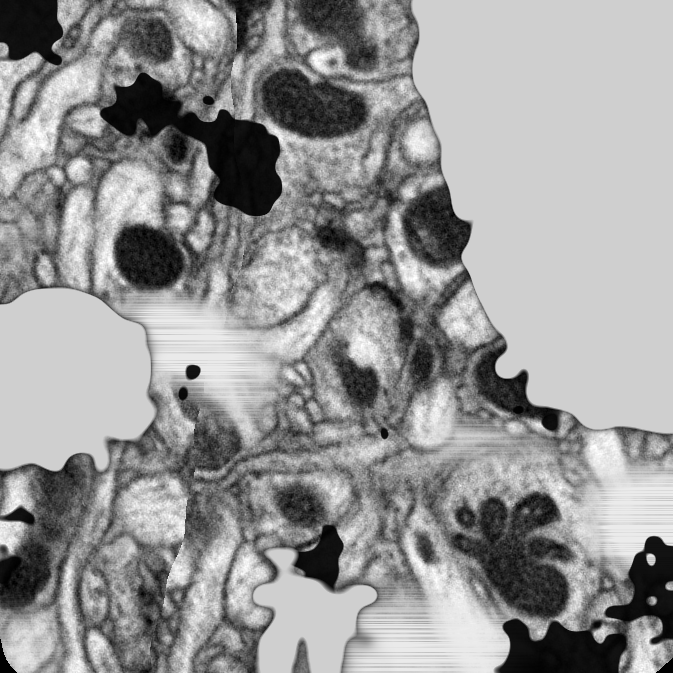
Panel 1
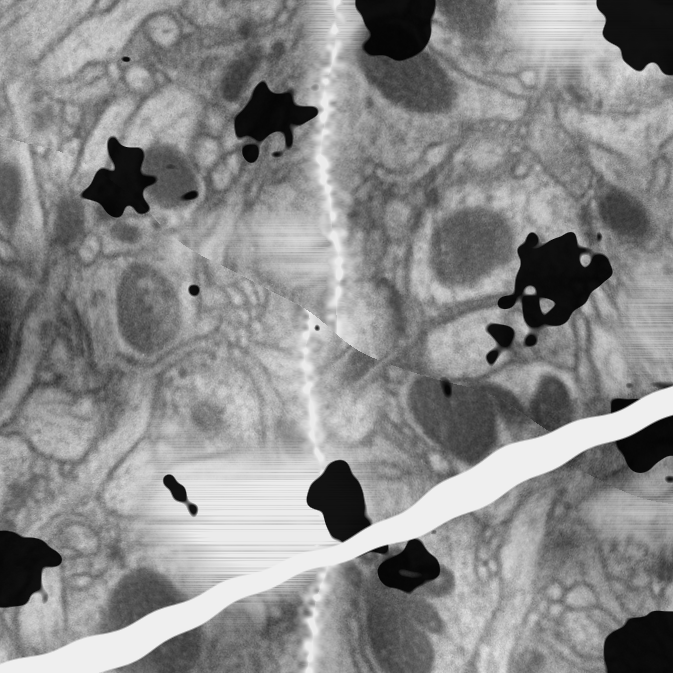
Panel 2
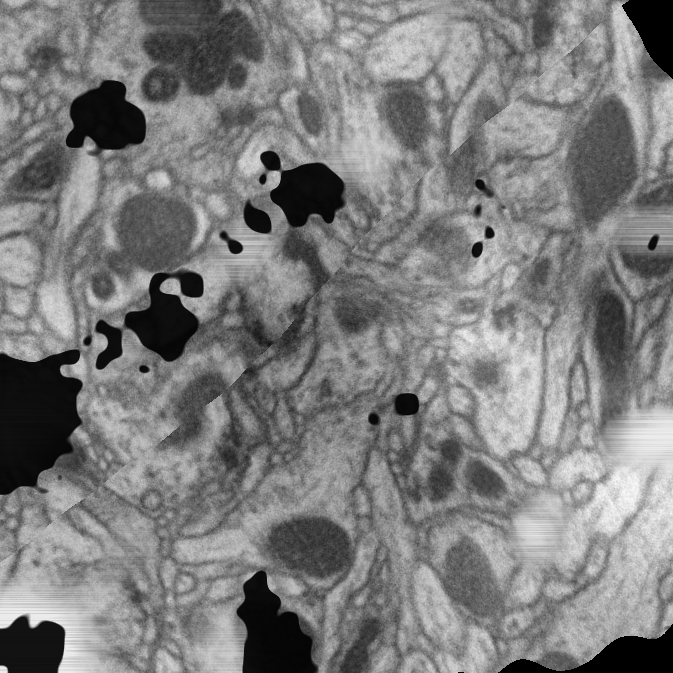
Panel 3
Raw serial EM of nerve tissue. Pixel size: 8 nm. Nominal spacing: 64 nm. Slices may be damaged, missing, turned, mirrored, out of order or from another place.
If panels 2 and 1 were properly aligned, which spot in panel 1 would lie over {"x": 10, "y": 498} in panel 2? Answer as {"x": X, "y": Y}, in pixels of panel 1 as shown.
{"x": 146, "y": 609}

